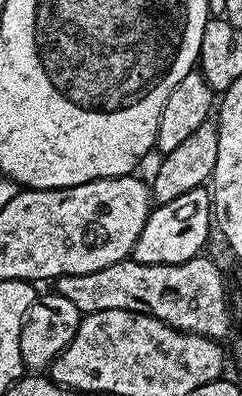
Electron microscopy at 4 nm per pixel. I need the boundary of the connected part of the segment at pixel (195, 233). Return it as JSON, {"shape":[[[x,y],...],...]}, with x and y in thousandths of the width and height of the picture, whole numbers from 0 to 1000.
{"shape":[[[851,470],[781,477],[781,487],[748,487],[731,508],[653,515],[628,530],[599,558],[599,578],[583,578],[583,598],[566,598],[550,652],[599,669],[760,664],[810,652],[860,621],[860,593],[876,576],[876,485]]]}

